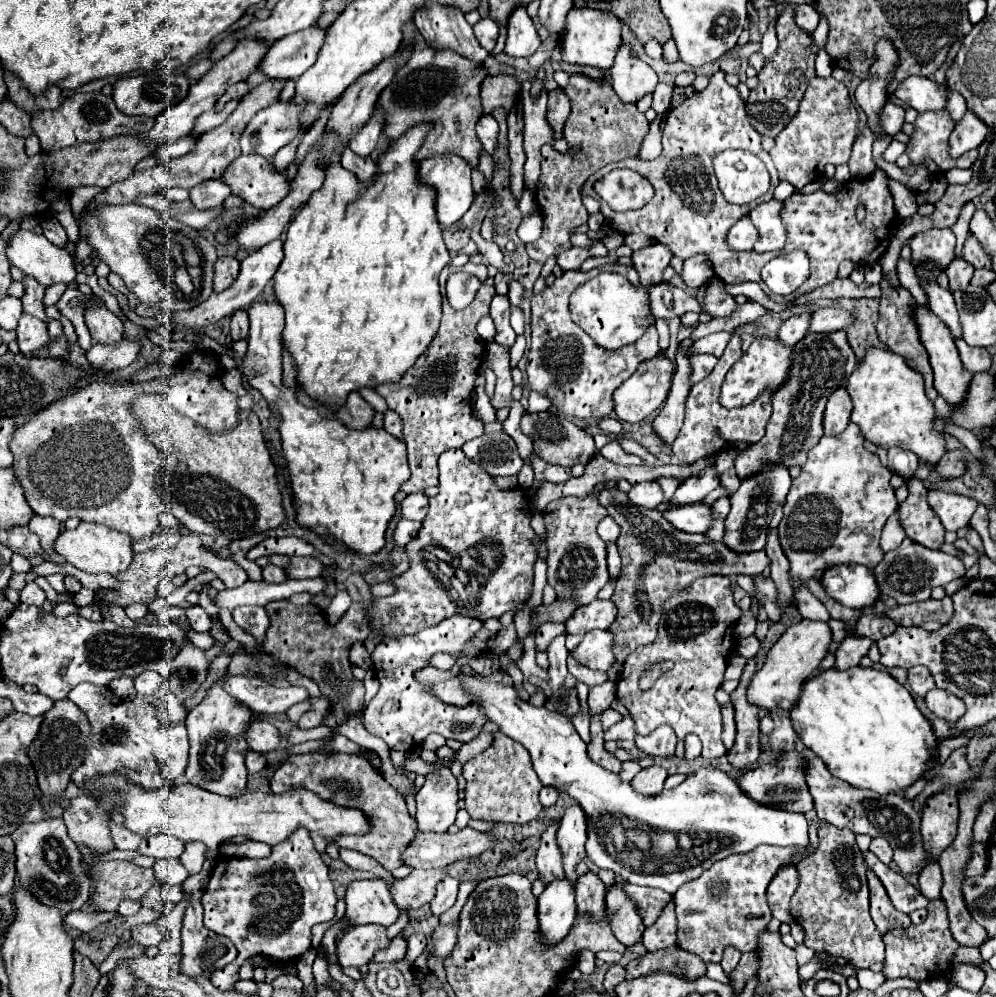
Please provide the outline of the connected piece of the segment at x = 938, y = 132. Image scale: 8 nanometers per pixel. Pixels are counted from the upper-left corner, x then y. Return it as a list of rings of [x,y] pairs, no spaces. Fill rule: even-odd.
[[[946,110],[942,112],[924,112],[914,122],[916,130],[912,134],[912,144],[906,148],[914,164],[922,164],[924,156],[930,156],[944,172],[950,168],[970,168],[978,156],[978,150],[972,150],[958,160],[948,156],[948,136],[954,130],[954,122]]]

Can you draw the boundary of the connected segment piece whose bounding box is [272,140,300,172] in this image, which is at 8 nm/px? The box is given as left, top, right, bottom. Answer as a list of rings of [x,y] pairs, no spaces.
[[[294,140],[292,144],[288,144],[288,146],[284,146],[284,148],[280,148],[278,152],[276,152],[276,156],[272,158],[272,164],[282,172],[282,170],[286,170],[286,166],[288,164],[292,164],[294,162],[294,158],[296,158],[296,148],[298,148],[298,144],[300,144],[300,140]]]

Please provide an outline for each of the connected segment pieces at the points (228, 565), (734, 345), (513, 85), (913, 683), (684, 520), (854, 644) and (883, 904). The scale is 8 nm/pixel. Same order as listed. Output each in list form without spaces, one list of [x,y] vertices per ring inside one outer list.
[[[186,534],[186,536],[180,536],[180,540],[174,546],[160,544],[156,548],[152,548],[152,550],[142,552],[142,554],[134,554],[134,560],[132,560],[128,572],[122,572],[122,574],[116,576],[118,580],[122,580],[122,584],[110,594],[110,598],[116,600],[120,606],[128,606],[132,602],[150,604],[154,600],[154,596],[156,596],[156,588],[158,588],[160,580],[166,578],[166,576],[182,574],[188,566],[206,566],[208,570],[218,574],[218,578],[226,584],[226,588],[242,586],[248,580],[244,568],[240,568],[236,562],[232,562],[230,558],[222,558],[222,556],[210,552],[208,548],[204,548],[204,544],[200,542],[200,538],[196,534]]]
[[[732,332],[728,346],[726,346],[724,354],[718,358],[720,362],[714,366],[710,376],[706,376],[704,380],[700,380],[698,384],[694,384],[690,388],[690,394],[686,398],[684,426],[682,426],[676,442],[672,444],[674,456],[678,456],[678,460],[682,460],[684,464],[694,464],[698,460],[726,452],[726,450],[734,448],[736,442],[754,444],[764,436],[766,422],[770,420],[770,414],[772,414],[770,392],[762,392],[752,404],[746,404],[746,408],[730,408],[728,410],[720,404],[720,384],[724,382],[724,376],[728,374],[732,364],[738,362],[738,358],[742,356],[740,348],[742,348],[742,338],[736,332]]]
[[[492,74],[486,76],[486,80],[482,82],[482,100],[486,112],[490,112],[496,106],[502,106],[508,114],[512,106],[516,106],[518,98],[520,98],[520,84],[514,76]]]
[[[914,666],[914,668],[908,670],[908,684],[910,684],[910,688],[912,688],[918,696],[924,698],[926,692],[934,688],[934,678],[932,678],[932,674],[928,672],[928,668],[924,668],[924,666]]]
[[[692,504],[692,506],[680,506],[670,508],[664,512],[664,518],[682,532],[706,532],[714,522],[714,512],[710,504]]]
[[[846,636],[836,650],[836,668],[848,670],[852,666],[858,666],[862,656],[868,654],[872,640],[866,636]]]
[[[868,870],[868,886],[870,886],[870,914],[880,934],[892,928],[904,928],[912,924],[908,914],[896,912],[896,908],[892,908],[892,900],[888,900],[882,882],[874,876],[872,870]]]

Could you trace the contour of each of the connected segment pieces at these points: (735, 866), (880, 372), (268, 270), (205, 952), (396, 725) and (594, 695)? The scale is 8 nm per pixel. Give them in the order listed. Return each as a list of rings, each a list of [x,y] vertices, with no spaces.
[[[762,844],[752,852],[732,854],[714,862],[700,878],[684,884],[674,894],[678,916],[676,944],[686,952],[700,956],[704,962],[720,962],[728,946],[738,952],[756,950],[760,932],[764,932],[772,920],[772,912],[766,904],[766,886],[780,866],[792,864],[792,856],[798,850],[804,848],[776,848]]]
[[[868,348],[866,356],[860,360],[856,370],[850,374],[846,388],[854,402],[850,420],[860,426],[866,440],[870,440],[872,444],[882,446],[882,448],[898,446],[904,450],[912,450],[914,454],[918,454],[918,458],[924,458],[926,462],[932,462],[932,464],[936,464],[942,458],[942,454],[946,452],[946,448],[944,448],[946,442],[944,442],[942,434],[930,426],[934,420],[934,404],[924,394],[922,376],[914,368],[908,368],[908,364],[904,364],[902,356],[888,352],[888,348]]]
[[[272,240],[266,246],[262,246],[260,250],[248,254],[242,260],[242,268],[240,268],[240,276],[238,280],[232,284],[232,288],[220,292],[220,294],[212,294],[208,300],[204,300],[204,304],[198,304],[196,308],[188,310],[188,312],[170,312],[170,322],[174,326],[174,330],[194,330],[194,328],[204,328],[210,326],[212,322],[218,322],[224,316],[230,316],[236,308],[246,308],[248,304],[254,302],[256,296],[260,296],[260,292],[264,290],[264,286],[268,284],[268,280],[276,274],[280,262],[282,262],[282,240]]]
[[[206,870],[194,874],[194,876],[188,876],[184,880],[184,890],[190,894],[190,904],[186,908],[186,914],[184,914],[184,922],[182,922],[182,958],[180,958],[180,970],[192,978],[196,976],[210,976],[214,970],[218,968],[224,968],[226,964],[230,964],[234,958],[236,958],[236,950],[234,950],[234,944],[224,938],[224,936],[218,936],[214,932],[208,932],[202,924],[202,904],[200,904],[200,898],[204,894],[204,888],[208,886],[208,878],[210,874]]]
[[[450,616],[450,618],[444,618],[440,624],[436,626],[430,626],[430,628],[424,628],[412,636],[400,636],[400,638],[386,638],[382,640],[376,650],[372,652],[372,662],[374,662],[374,670],[376,670],[376,676],[380,680],[380,690],[378,694],[370,700],[370,704],[366,706],[364,714],[362,714],[362,722],[364,722],[364,728],[382,738],[390,750],[400,750],[400,752],[408,752],[412,748],[412,744],[420,746],[424,742],[424,738],[432,732],[438,732],[442,734],[444,738],[454,738],[454,740],[460,740],[460,742],[470,742],[472,738],[476,738],[480,734],[480,728],[482,724],[486,724],[488,720],[484,720],[484,716],[474,708],[474,706],[464,706],[464,708],[456,708],[456,706],[450,706],[450,704],[444,704],[440,698],[436,698],[428,686],[422,686],[418,684],[412,674],[414,670],[418,668],[424,668],[428,666],[428,658],[436,652],[450,652],[450,654],[456,654],[464,648],[464,644],[482,628],[482,622],[476,620],[476,618],[466,618],[466,616]]]
[[[608,680],[608,682],[600,684],[600,686],[590,688],[590,694],[588,694],[588,706],[590,706],[594,712],[606,710],[606,708],[612,704],[612,700],[616,698],[614,688],[616,688],[616,684],[614,684],[612,680]]]

